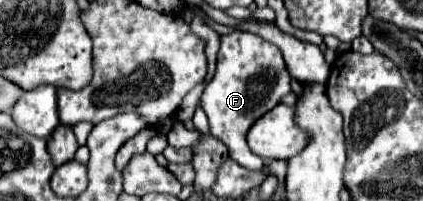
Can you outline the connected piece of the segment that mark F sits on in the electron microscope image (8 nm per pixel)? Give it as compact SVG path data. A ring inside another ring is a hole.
M234 31L220 35L216 75L206 85L200 97L200 105L208 117L210 133L228 147L230 159L246 169L262 169L264 161L250 151L246 133L256 119L276 107L278 101L290 91L290 75L286 71L280 49L258 35Z

